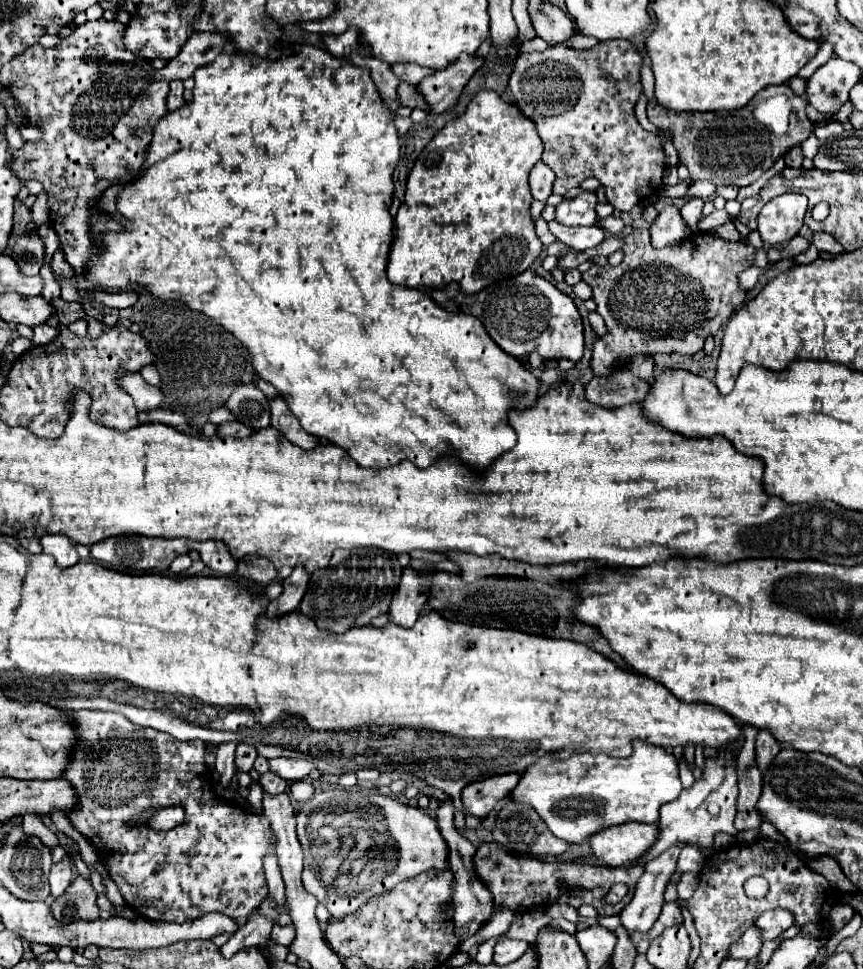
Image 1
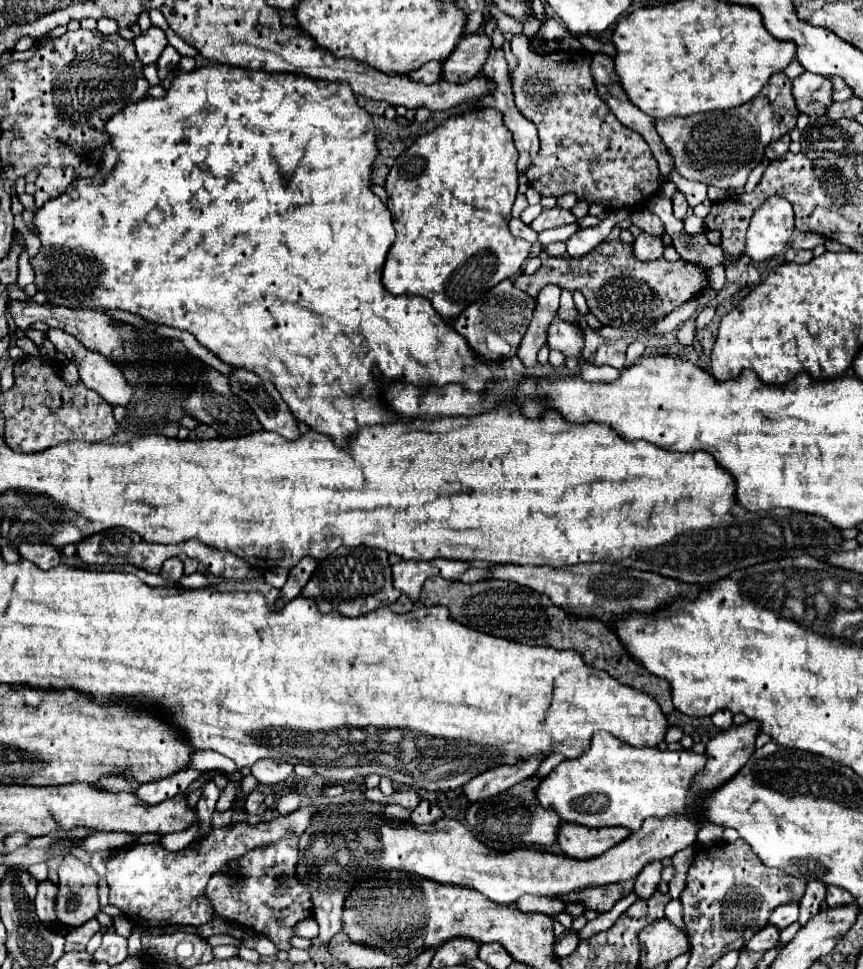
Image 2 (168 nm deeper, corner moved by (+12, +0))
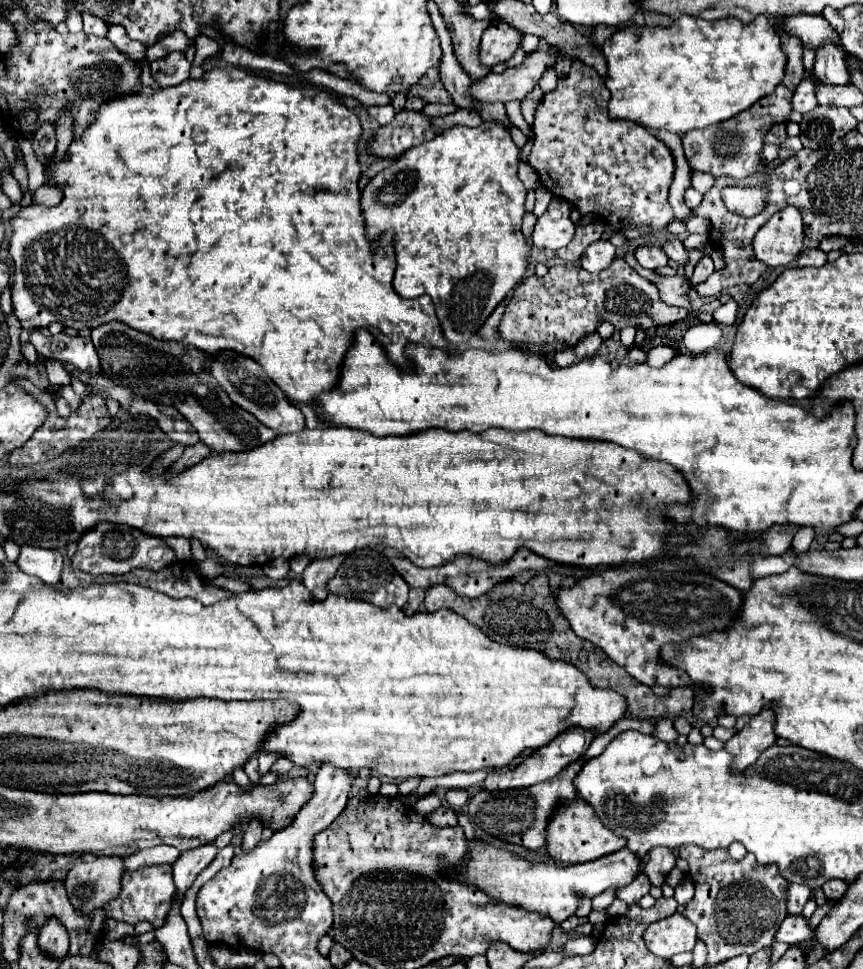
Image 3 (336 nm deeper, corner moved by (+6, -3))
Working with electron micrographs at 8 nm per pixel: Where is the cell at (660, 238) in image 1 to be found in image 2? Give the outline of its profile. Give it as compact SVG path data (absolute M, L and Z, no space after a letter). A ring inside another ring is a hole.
M640 233L634 239L634 255L642 261L652 261L652 259L660 259L662 257L662 249L664 243L660 237L656 235L648 235L648 233Z

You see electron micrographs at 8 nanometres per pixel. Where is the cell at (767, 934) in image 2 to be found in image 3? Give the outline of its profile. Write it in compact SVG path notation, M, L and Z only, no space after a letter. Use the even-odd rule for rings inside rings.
M786 916L786 920L782 922L776 934L776 940L786 942L786 944L798 944L812 938L814 938L814 928L810 928L804 916Z

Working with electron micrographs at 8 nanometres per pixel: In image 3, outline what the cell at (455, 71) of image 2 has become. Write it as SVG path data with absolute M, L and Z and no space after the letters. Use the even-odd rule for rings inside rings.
M498 20L490 24L490 28L482 36L480 44L480 60L482 64L488 64L492 68L494 64L506 62L514 56L522 42L522 32L518 28L512 28L508 22Z

